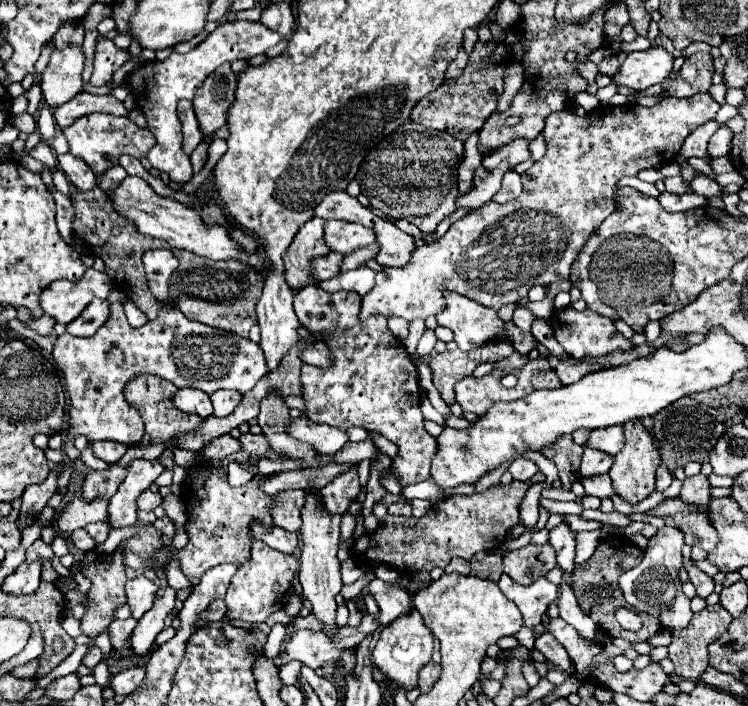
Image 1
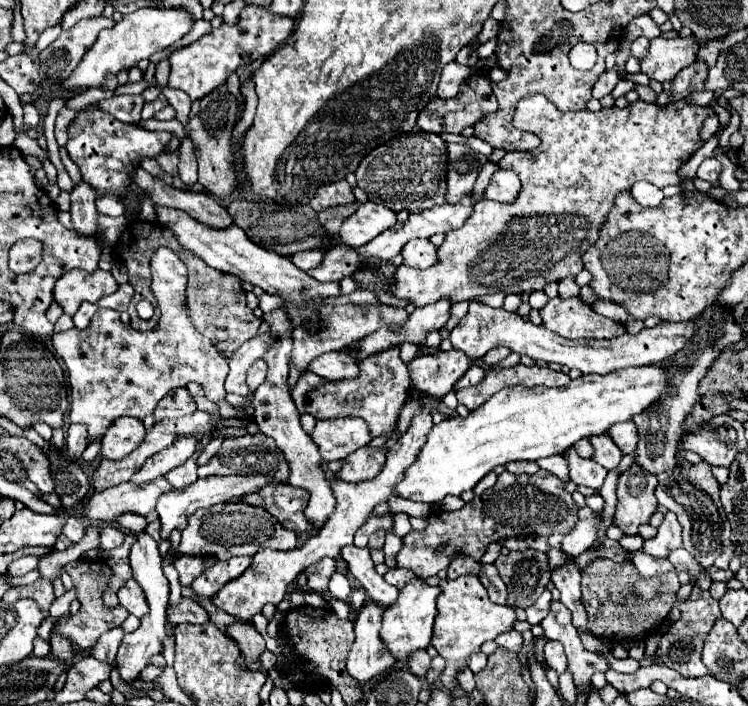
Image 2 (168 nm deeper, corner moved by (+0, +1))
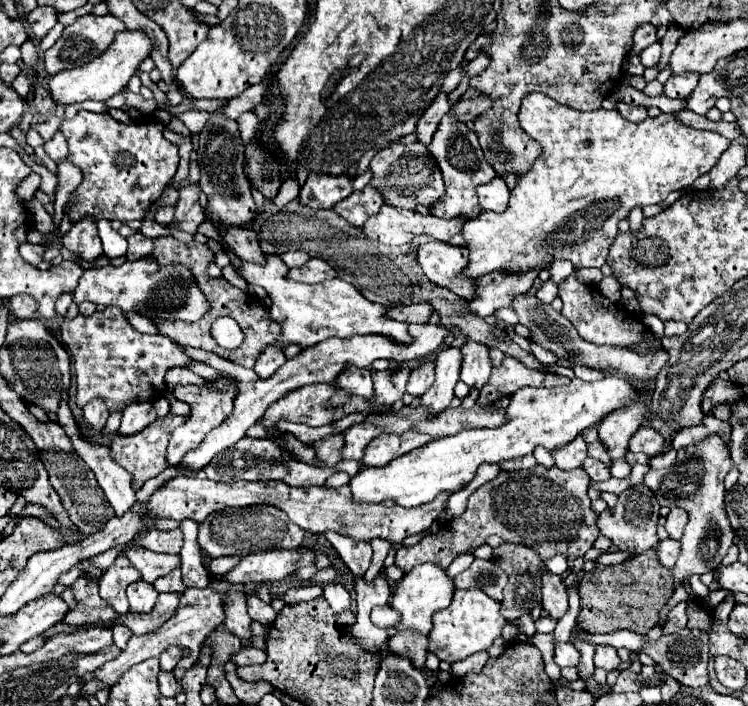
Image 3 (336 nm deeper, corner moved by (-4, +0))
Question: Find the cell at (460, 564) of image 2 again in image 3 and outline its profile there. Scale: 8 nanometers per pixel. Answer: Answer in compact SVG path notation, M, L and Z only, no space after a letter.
M475 558L475 562L465 572L457 574L453 582L457 588L479 588L487 596L501 602L501 592L507 584L507 576L495 562Z

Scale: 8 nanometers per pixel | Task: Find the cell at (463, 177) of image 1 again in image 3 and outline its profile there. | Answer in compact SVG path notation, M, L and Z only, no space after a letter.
M445 114L443 120L439 122L437 132L433 134L429 152L435 156L441 172L443 172L443 180L445 180L445 188L447 188L445 196L437 204L431 206L431 214L437 218L455 218L459 214L463 214L467 218L475 218L479 214L475 188L479 184L491 182L497 176L497 172L493 172L493 166L485 160L475 132L469 130L463 122L457 122L457 118L453 114Z

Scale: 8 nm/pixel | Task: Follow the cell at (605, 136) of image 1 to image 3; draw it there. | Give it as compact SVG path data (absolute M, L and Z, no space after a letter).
M533 92L529 96L525 96L525 100L521 102L521 110L519 110L519 124L521 128L541 144L543 148L543 154L533 162L533 166L523 172L523 174L517 174L517 184L511 192L511 202L507 206L505 212L479 212L477 218L473 220L467 220L461 234L465 238L465 246L469 248L469 262L465 266L465 272L463 276L469 276L469 278L479 278L483 274L489 274L489 272L495 272L499 268L509 268L509 272L529 272L529 268L537 268L537 264L551 264L559 258L563 260L571 260L575 268L601 268L605 264L605 258L607 258L607 252L609 252L609 246L611 242L615 240L617 232L619 232L619 222L625 220L631 212L633 206L645 206L645 204L657 204L661 200L665 200L671 192L675 190L683 190L683 188L689 188L701 174L707 174L719 160L719 156L727 150L727 138L715 134L715 132L707 132L707 130L693 130L685 124L681 124L679 120L673 118L673 114L661 114L657 118L645 118L643 122L635 124L635 122L629 122L625 120L617 110L593 110L593 112L579 112L579 110L571 110L563 104L557 104L553 98L541 94L541 92Z

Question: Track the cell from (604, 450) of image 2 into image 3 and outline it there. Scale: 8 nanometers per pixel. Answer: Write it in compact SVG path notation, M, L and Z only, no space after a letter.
M635 402L627 408L619 408L617 412L611 412L599 426L599 440L607 448L611 460L623 458L627 450L627 440L637 432L639 426L645 422L647 406L643 402Z

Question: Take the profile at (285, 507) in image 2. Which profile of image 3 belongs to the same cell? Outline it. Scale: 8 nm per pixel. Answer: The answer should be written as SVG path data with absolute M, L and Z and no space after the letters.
M177 476L165 482L161 488L157 488L147 502L149 514L153 518L173 518L177 522L191 518L195 522L203 522L207 514L219 512L225 508L237 508L237 506L253 506L253 504L267 504L281 508L291 522L301 526L305 532L311 534L325 534L327 530L335 532L345 532L357 542L369 542L373 538L383 538L389 540L391 544L403 542L407 536L419 534L427 530L439 514L445 510L447 496L441 494L437 500L417 506L417 508L405 508L405 506L385 506L385 504L365 504L365 502L355 502L349 486L341 488L329 488L329 486L319 486L319 488L291 488L285 482L213 482L207 478L187 478L187 476Z

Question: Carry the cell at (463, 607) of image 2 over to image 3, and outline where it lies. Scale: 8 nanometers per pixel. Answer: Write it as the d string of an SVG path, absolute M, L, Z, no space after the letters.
M455 588L453 592L453 602L449 608L437 610L433 616L433 630L429 634L429 652L437 654L439 660L445 660L449 664L465 660L471 654L485 652L497 638L501 638L503 626L507 620L499 612L501 604L479 588Z

